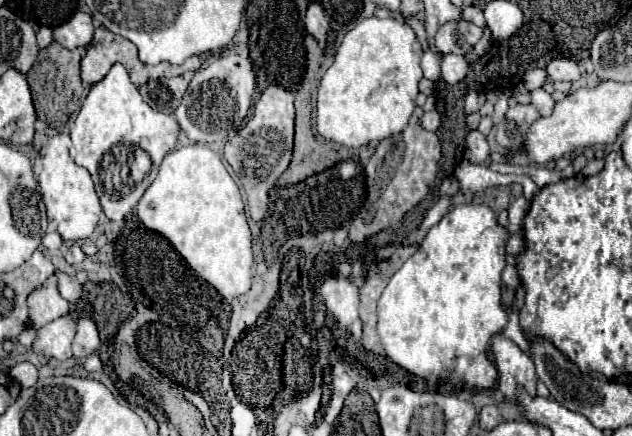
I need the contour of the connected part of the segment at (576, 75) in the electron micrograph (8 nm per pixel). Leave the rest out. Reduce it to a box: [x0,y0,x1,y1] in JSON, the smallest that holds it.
[546,58,580,82]

